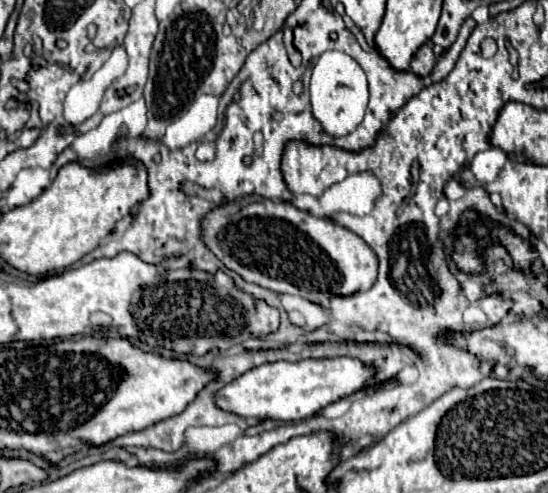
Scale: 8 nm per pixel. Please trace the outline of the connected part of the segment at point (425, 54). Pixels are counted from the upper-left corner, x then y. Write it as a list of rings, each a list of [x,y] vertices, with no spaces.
[[[424,44],[412,58],[412,72],[416,76],[428,76],[434,68],[434,52],[428,44]]]

